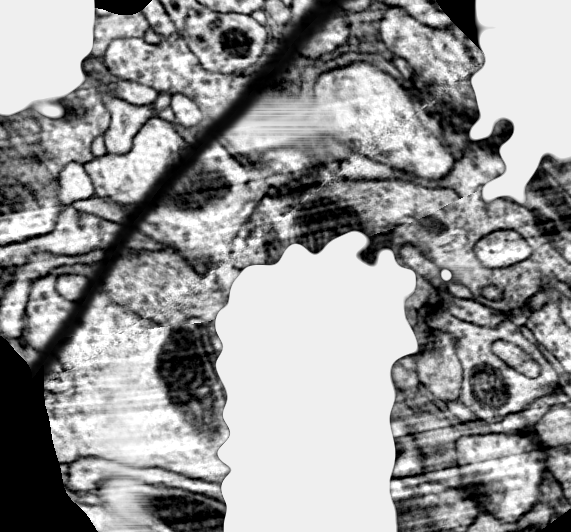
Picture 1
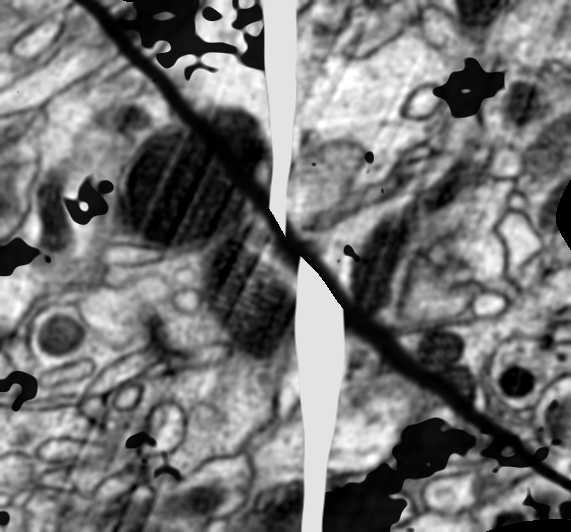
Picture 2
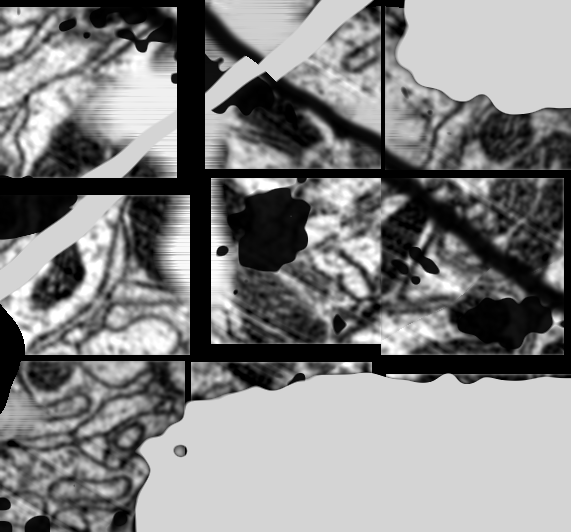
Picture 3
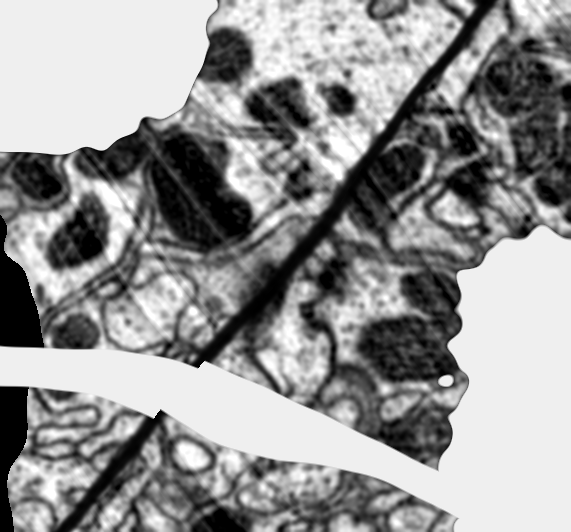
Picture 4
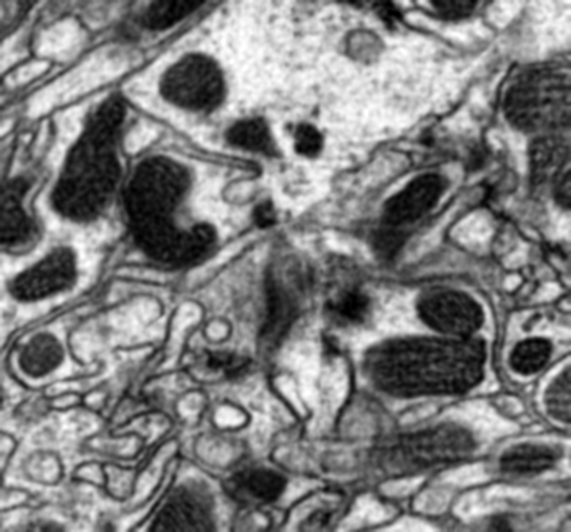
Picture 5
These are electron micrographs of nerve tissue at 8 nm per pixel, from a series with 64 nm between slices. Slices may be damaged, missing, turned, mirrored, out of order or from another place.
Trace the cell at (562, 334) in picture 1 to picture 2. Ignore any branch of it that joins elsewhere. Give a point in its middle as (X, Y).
(13, 431)

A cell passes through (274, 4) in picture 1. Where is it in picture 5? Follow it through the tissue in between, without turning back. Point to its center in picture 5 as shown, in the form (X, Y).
(509, 404)

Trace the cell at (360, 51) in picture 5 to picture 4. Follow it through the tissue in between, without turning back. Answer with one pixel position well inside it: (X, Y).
(389, 3)

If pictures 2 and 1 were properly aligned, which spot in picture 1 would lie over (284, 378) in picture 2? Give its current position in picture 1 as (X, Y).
(359, 183)

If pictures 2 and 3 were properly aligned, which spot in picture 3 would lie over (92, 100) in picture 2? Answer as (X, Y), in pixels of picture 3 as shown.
(68, 100)

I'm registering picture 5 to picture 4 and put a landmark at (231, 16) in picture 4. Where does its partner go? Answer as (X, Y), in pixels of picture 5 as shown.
(204, 43)

